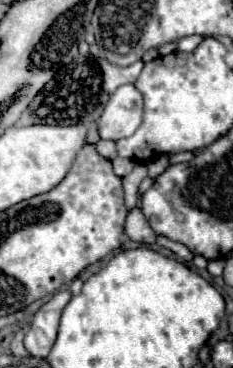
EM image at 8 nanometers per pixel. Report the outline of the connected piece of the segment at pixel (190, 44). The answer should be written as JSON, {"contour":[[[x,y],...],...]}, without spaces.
{"contour":[[[191,35],[191,37],[183,37],[179,43],[177,43],[177,51],[185,51],[185,53],[189,53],[189,51],[195,51],[197,49],[197,45],[203,41],[203,37],[201,35]]]}

